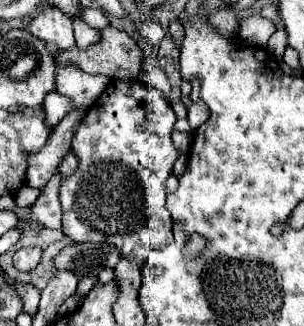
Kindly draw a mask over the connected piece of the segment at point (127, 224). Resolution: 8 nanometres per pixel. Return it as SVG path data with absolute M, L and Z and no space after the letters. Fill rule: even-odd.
M110 81L106 85L98 101L82 117L72 137L72 153L78 159L78 167L60 183L58 189L64 211L64 235L74 241L116 245L124 257L134 259L138 265L148 259L150 251L160 249L172 241L172 217L166 209L164 181L172 175L172 163L180 155L170 139L174 123L176 115L160 89L144 81ZM146 111L152 111L150 119L144 119Z

